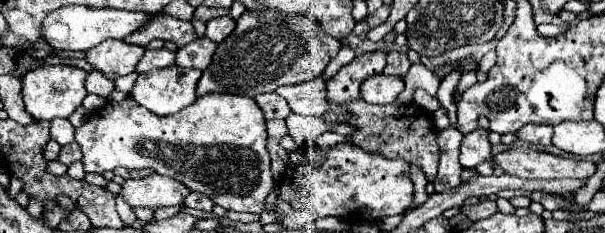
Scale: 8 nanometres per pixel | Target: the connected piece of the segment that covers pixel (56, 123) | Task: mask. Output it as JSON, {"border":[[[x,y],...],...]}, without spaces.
{"border":[[[54,119],[52,121],[52,129],[50,129],[50,137],[58,143],[58,145],[70,145],[74,141],[74,125],[68,119]]]}

